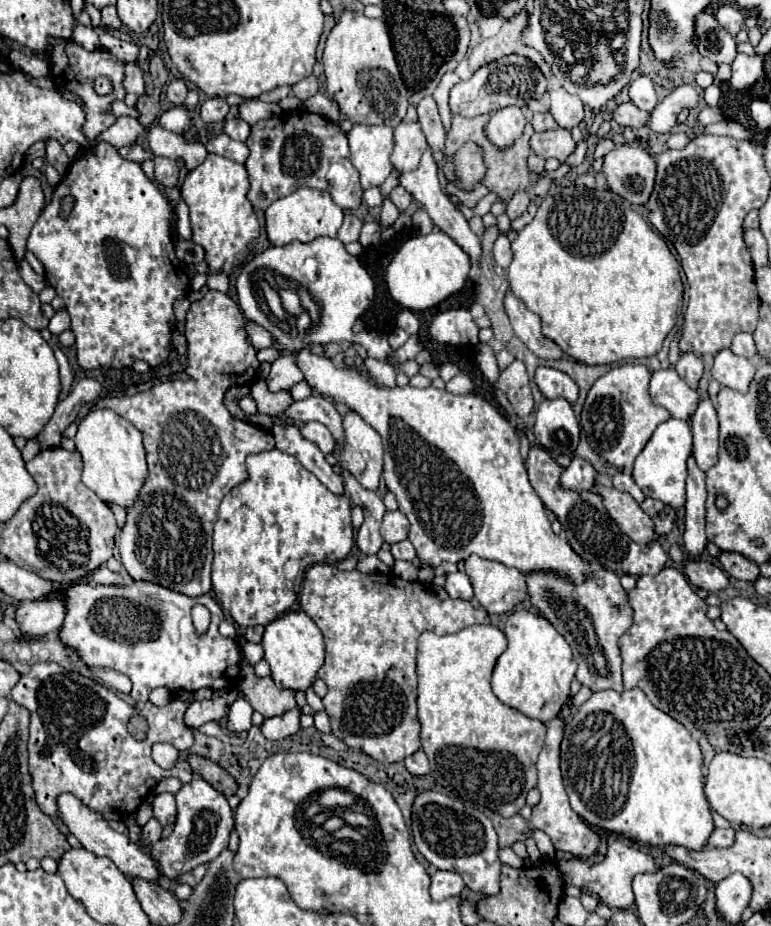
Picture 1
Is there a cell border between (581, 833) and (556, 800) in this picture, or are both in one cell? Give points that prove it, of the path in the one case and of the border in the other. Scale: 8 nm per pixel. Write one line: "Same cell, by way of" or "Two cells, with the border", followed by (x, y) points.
Same cell, by way of (558, 824)

